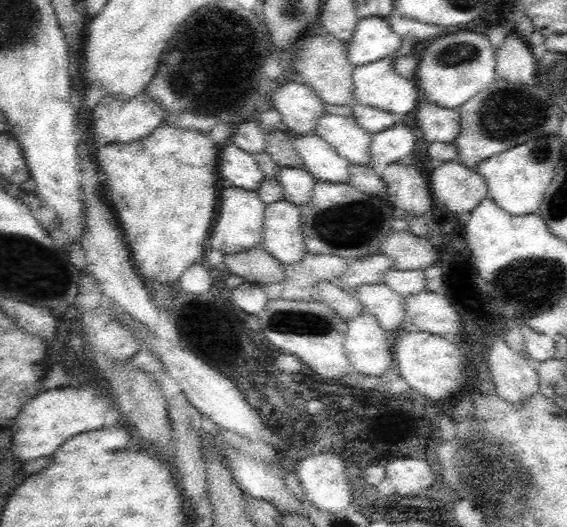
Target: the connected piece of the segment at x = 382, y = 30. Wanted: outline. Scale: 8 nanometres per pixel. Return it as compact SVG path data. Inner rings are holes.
M364 18L358 22L358 28L348 42L348 58L356 68L360 68L396 54L400 46L402 36L392 32L388 20Z

